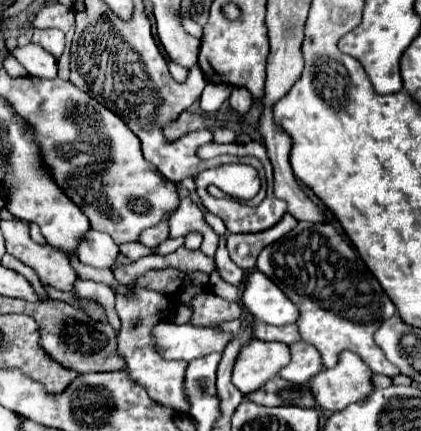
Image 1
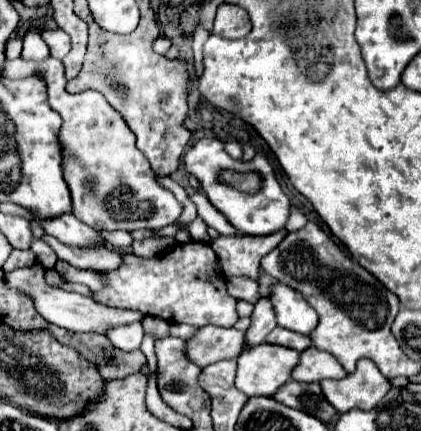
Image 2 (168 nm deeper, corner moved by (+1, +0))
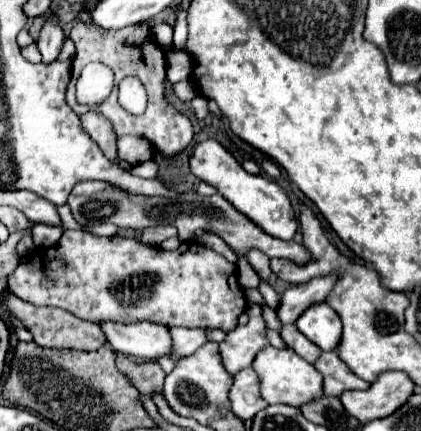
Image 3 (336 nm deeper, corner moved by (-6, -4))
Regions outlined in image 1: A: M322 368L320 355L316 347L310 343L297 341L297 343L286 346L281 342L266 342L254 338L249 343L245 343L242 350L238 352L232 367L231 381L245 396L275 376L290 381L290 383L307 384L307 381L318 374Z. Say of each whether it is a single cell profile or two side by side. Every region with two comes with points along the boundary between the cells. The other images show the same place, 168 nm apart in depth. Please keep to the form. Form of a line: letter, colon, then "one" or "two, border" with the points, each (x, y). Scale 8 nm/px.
A: two, border (289, 346), (289, 361), (277, 375)

